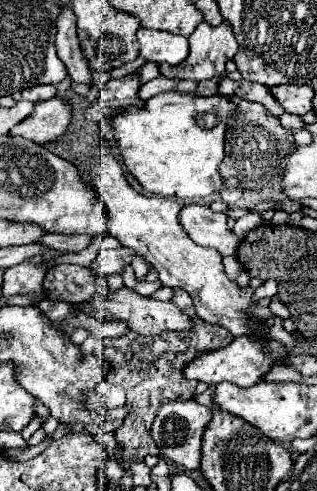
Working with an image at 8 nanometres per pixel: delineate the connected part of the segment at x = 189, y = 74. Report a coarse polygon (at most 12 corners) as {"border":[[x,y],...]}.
{"border":[[198,25],[190,55],[174,67],[170,79],[204,81],[226,75],[238,51],[230,25]]}

